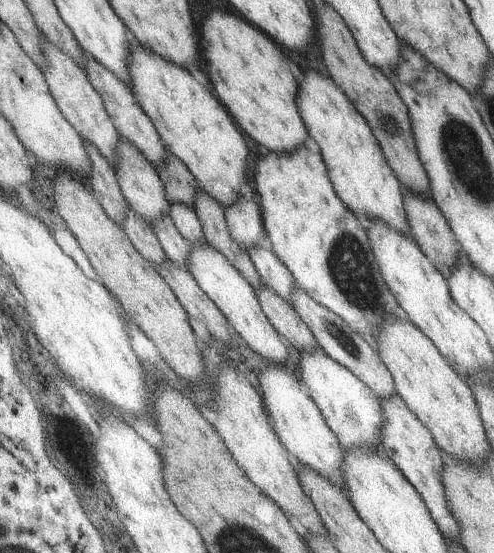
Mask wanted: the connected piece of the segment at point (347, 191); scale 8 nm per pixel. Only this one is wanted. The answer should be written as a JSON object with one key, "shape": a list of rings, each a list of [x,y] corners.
{"shape":[[[308,69],[298,83],[297,106],[300,117],[308,135],[320,147],[320,154],[336,195],[360,221],[364,221],[364,225],[368,221],[380,221],[410,236],[402,185],[386,161],[366,118],[330,76]]]}

